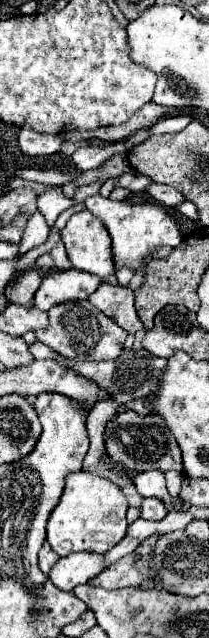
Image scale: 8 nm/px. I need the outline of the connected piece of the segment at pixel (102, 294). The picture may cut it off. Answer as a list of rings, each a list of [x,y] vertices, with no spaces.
[[[101,284],[91,296],[89,302],[99,308],[105,316],[115,320],[123,330],[129,334],[135,334],[143,330],[143,324],[135,312],[135,302],[133,302],[133,290],[121,288],[121,286],[111,286],[111,284]]]

